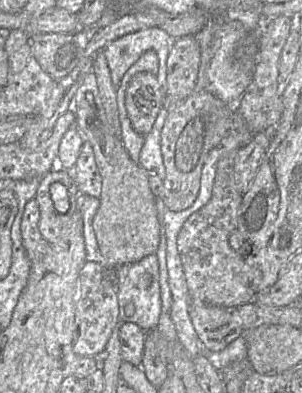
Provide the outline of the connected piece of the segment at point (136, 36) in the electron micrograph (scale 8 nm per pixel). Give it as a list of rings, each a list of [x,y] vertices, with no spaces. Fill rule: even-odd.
[[[156,26],[126,34],[110,42],[103,52],[107,60],[113,84],[118,86],[125,73],[139,60],[139,58],[146,51],[153,50],[156,52],[159,60],[159,67],[156,76],[162,87],[162,94],[164,97],[167,90],[167,59],[174,41],[175,39],[172,36]]]

